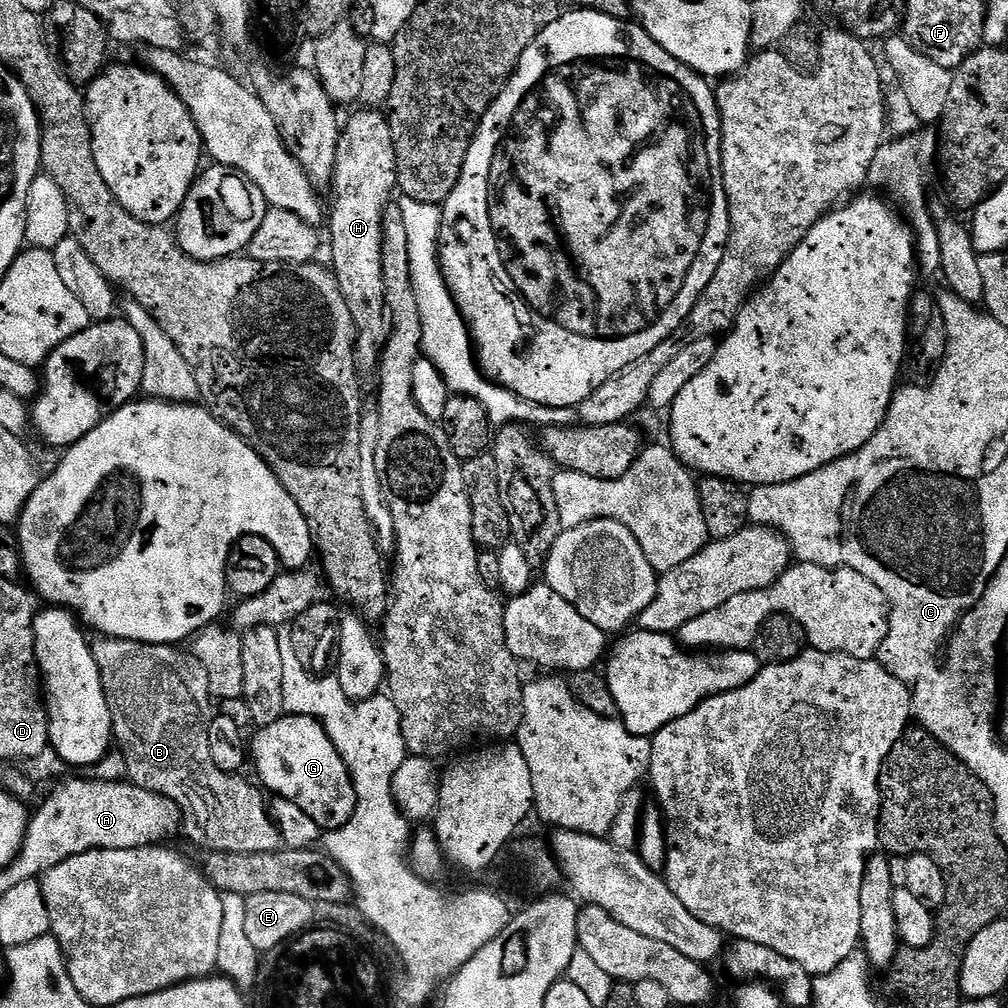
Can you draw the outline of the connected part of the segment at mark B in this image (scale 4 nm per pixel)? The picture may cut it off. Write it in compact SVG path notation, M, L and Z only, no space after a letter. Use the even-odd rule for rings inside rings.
M100 636L93 639L91 645L106 702L110 706L112 734L119 752L126 758L127 779L139 788L157 792L174 801L180 808L183 835L205 844L205 849L246 854L277 851L282 843L269 813L269 805L266 800L264 802L265 793L255 783L252 785L250 781L243 780L243 775L218 770L208 753L208 725L213 701L208 690L210 678L206 678L206 666L202 666L191 651L184 649L183 652L183 647L175 644L147 644Z

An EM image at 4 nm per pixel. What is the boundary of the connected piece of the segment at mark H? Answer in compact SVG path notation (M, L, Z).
M360 110L347 121L343 121L340 137L336 146L334 170L332 171L332 212L327 213L328 240L332 243L331 272L336 275L336 281L342 292L342 298L349 307L350 318L356 327L356 368L377 367L380 350L386 335L386 317L384 315L384 283L382 282L382 246L384 209L393 199L392 192L396 186L396 155L394 142L390 134L388 117L380 110Z

